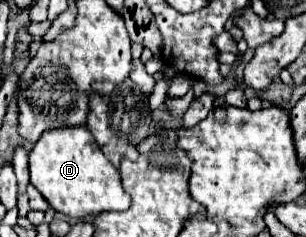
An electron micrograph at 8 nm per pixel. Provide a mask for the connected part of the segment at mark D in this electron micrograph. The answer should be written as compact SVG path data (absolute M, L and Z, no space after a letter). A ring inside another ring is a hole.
M87 127L45 131L29 153L29 173L31 185L47 199L49 207L73 219L103 211L125 211L131 203L131 197L121 185L119 169L103 155Z

